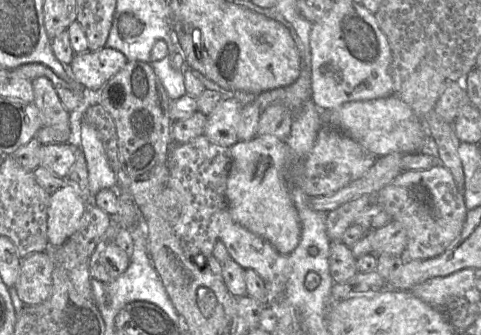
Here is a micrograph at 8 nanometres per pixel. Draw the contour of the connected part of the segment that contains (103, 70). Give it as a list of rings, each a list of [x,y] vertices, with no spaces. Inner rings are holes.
[[[105,46],[97,51],[75,54],[68,67],[73,79],[86,92],[97,92],[127,62],[122,52]]]

